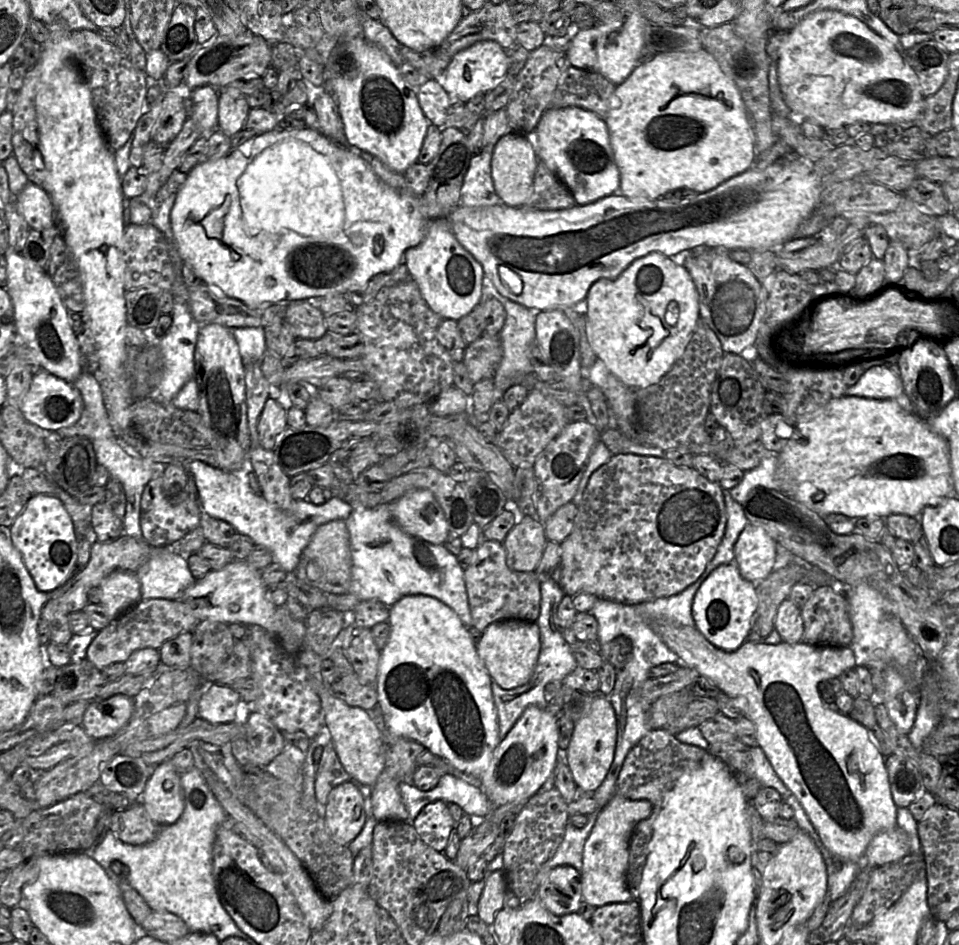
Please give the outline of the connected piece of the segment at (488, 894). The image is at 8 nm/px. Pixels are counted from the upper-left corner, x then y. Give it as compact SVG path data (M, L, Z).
M498 870L486 878L486 885L478 904L478 917L491 926L496 914L505 906L518 907L521 901L509 894L505 873Z

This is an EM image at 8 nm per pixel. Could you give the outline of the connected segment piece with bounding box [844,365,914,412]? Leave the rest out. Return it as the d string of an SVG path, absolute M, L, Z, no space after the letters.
M885 365L867 369L856 384L848 387L844 396L893 399L907 412L914 412L899 374Z

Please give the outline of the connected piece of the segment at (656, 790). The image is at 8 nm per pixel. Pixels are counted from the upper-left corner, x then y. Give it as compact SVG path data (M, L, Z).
M651 730L627 754L619 773L615 795L629 800L647 800L660 806L680 778L697 769L709 752L678 741L667 730Z

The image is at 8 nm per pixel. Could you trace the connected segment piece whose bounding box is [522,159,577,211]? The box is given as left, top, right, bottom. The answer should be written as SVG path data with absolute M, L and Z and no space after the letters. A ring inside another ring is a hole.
M538 159L532 193L522 207L555 211L574 207L575 199L566 185L545 163Z

